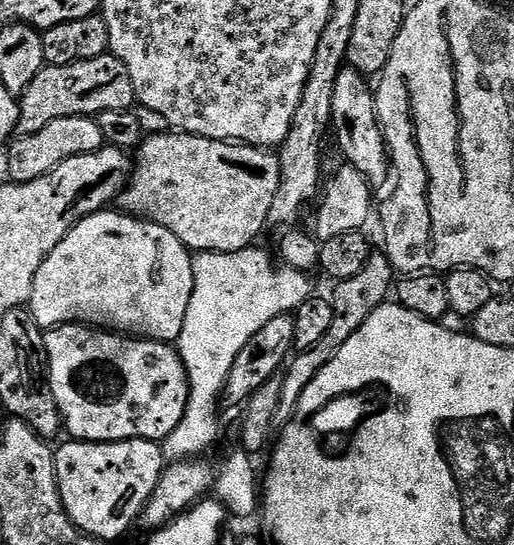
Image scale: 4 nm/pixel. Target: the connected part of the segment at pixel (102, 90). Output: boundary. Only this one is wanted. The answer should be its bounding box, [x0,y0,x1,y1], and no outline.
[18,55,136,137]

